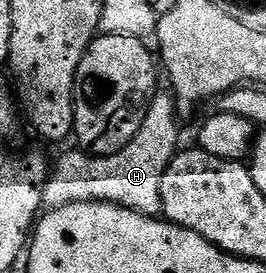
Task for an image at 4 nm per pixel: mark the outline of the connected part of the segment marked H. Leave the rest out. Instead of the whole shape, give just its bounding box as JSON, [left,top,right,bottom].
[43,92,180,217]

